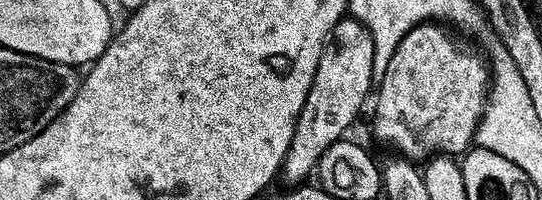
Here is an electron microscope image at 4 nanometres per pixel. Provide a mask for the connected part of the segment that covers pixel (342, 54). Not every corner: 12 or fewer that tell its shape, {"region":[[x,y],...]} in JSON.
{"region":[[353,16],[322,47],[284,178],[302,184],[371,101],[376,48]]}

